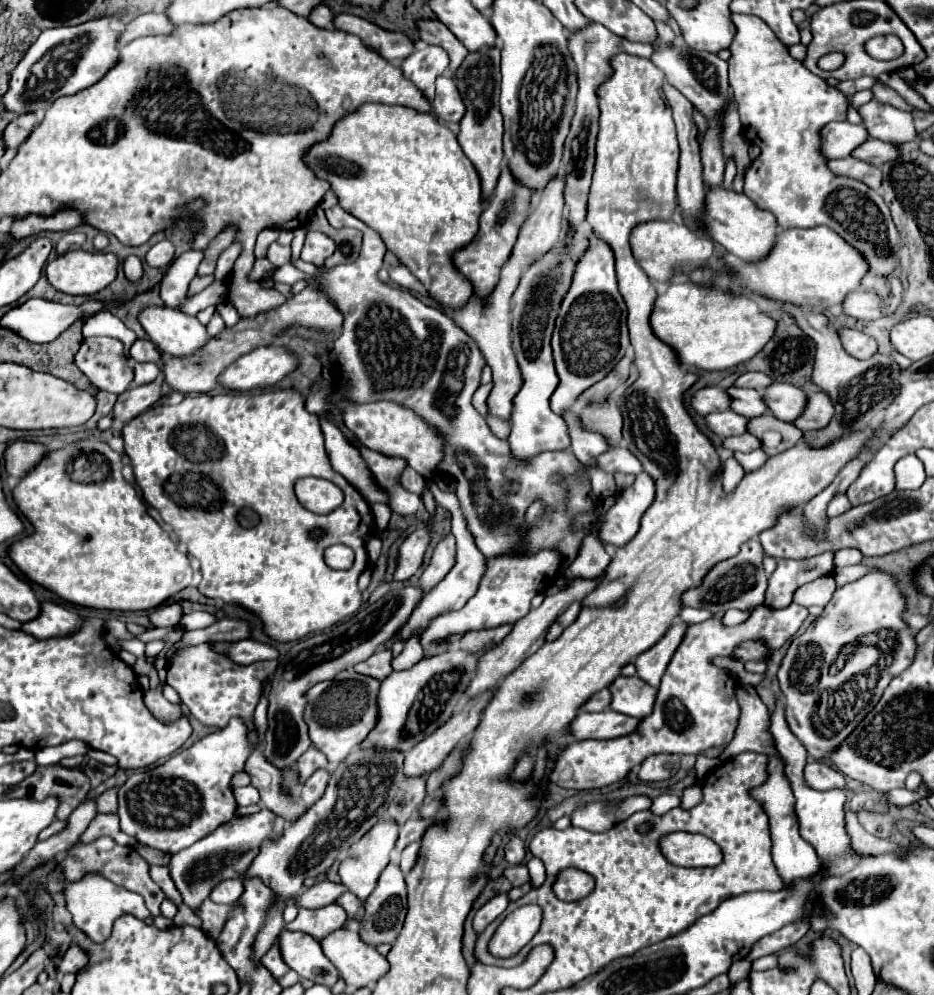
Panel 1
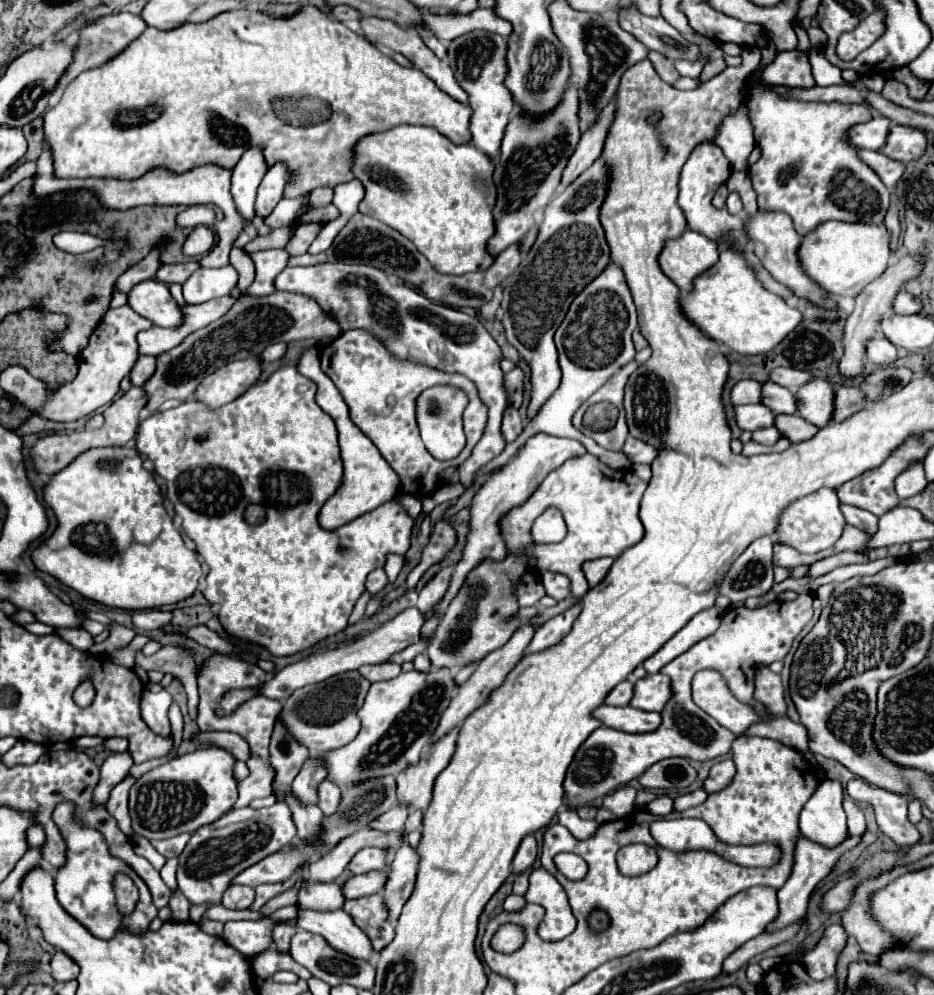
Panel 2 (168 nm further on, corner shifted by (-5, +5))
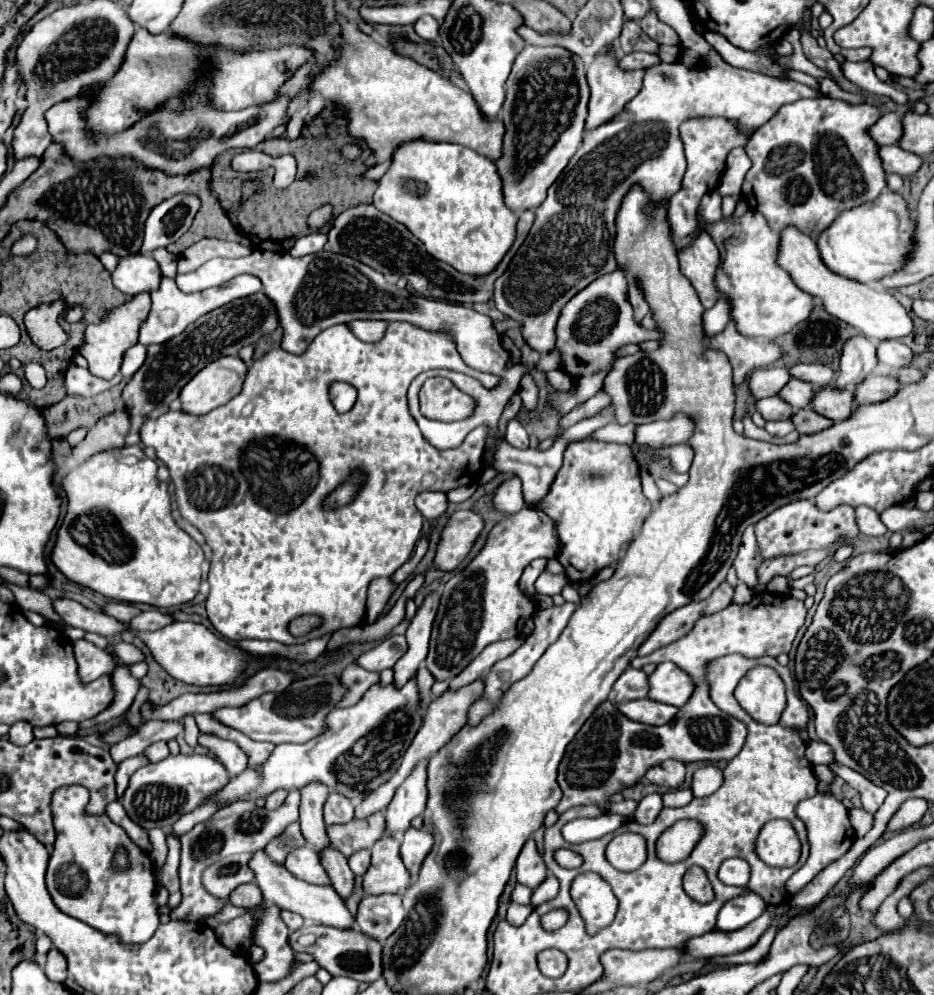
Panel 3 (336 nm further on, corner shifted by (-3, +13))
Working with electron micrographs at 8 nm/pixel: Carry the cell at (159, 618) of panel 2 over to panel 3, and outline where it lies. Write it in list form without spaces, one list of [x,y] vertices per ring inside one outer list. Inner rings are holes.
[[[111,602],[111,604],[107,604],[107,608],[103,608],[103,612],[113,616],[119,622],[131,622],[135,616],[141,614],[141,610],[137,606],[123,604],[123,602]]]

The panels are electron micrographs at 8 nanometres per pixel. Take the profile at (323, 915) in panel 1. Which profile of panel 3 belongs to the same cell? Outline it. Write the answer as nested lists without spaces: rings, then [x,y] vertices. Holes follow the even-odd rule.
[[[303,846],[287,856],[285,868],[299,880],[305,880],[309,884],[317,886],[329,886],[331,880],[327,878],[327,872],[323,870],[317,852],[311,850],[311,846]]]

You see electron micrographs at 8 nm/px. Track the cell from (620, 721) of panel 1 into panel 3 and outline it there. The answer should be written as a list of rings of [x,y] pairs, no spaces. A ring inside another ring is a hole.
[[[649,698],[631,700],[631,702],[623,702],[623,704],[615,704],[615,706],[629,720],[641,722],[641,724],[651,724],[651,726],[667,724],[677,714],[675,706],[667,706],[667,704],[649,700]]]

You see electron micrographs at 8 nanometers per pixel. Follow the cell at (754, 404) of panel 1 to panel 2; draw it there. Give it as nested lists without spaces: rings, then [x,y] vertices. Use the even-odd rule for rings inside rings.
[[[775,382],[763,384],[763,404],[769,406],[775,414],[795,414],[795,394],[791,390],[785,390],[783,386],[777,386]]]

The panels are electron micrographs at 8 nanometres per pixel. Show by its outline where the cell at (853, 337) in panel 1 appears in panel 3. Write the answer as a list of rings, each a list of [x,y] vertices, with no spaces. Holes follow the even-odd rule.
[[[883,340],[877,346],[877,358],[879,358],[879,362],[885,364],[885,366],[891,366],[891,368],[909,366],[911,356],[913,356],[911,348],[905,346],[903,342],[899,342],[899,340]]]

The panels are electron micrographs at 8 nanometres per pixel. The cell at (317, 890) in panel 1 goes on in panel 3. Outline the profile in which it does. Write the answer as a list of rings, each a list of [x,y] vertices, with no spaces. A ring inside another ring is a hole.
[[[383,836],[371,848],[373,858],[369,870],[363,874],[365,894],[397,894],[409,886],[411,876],[399,856],[399,840],[393,836]]]

